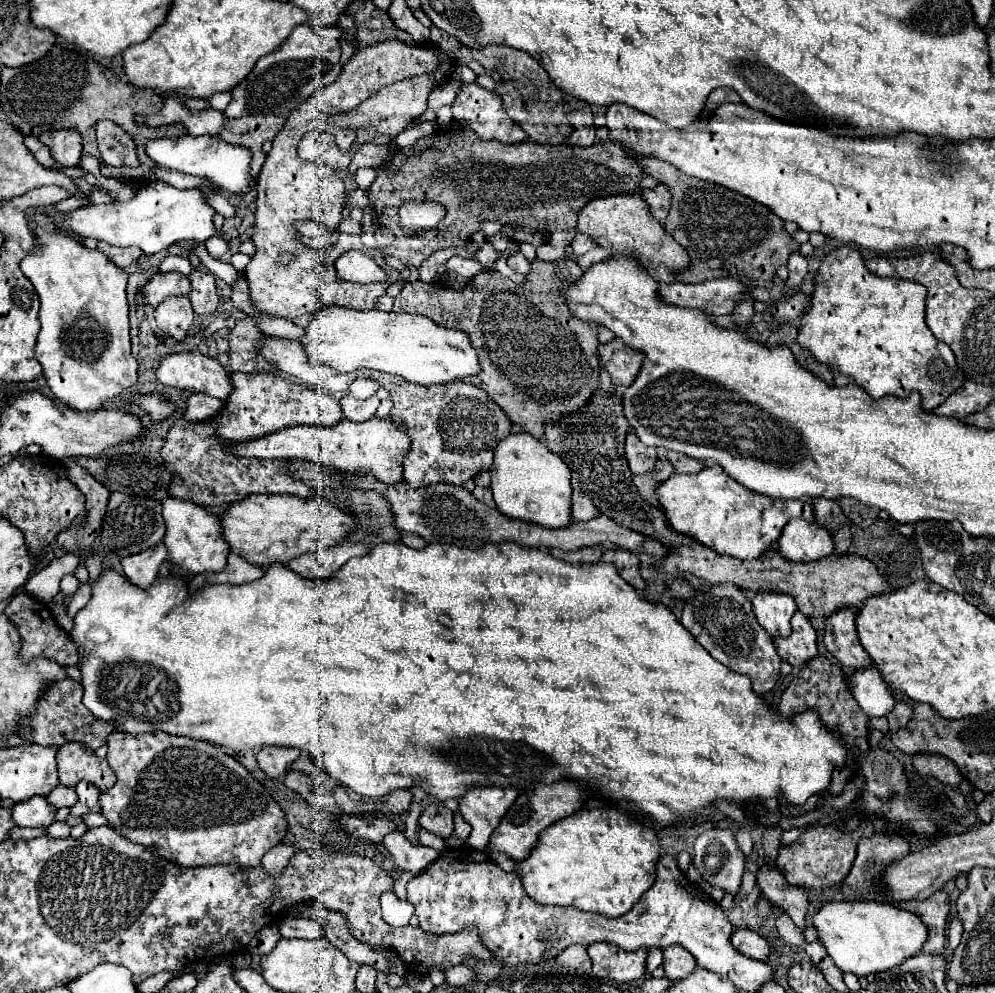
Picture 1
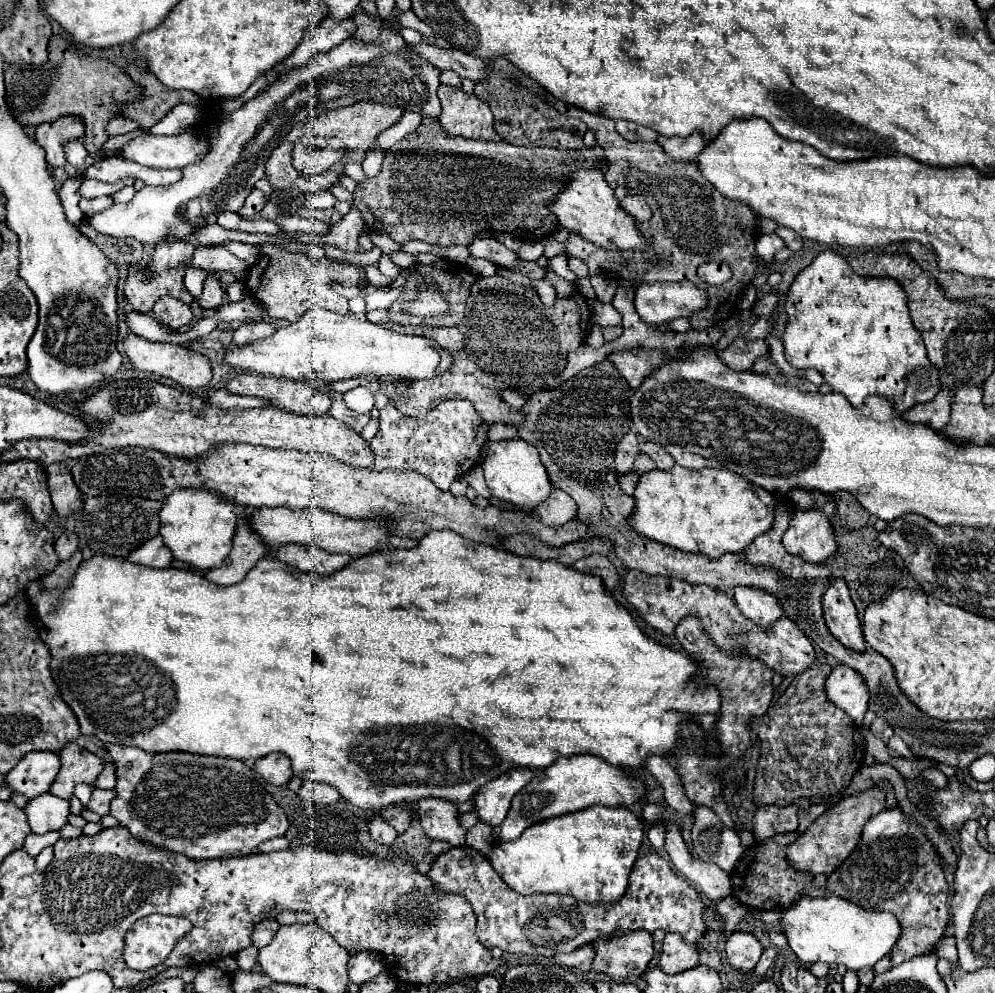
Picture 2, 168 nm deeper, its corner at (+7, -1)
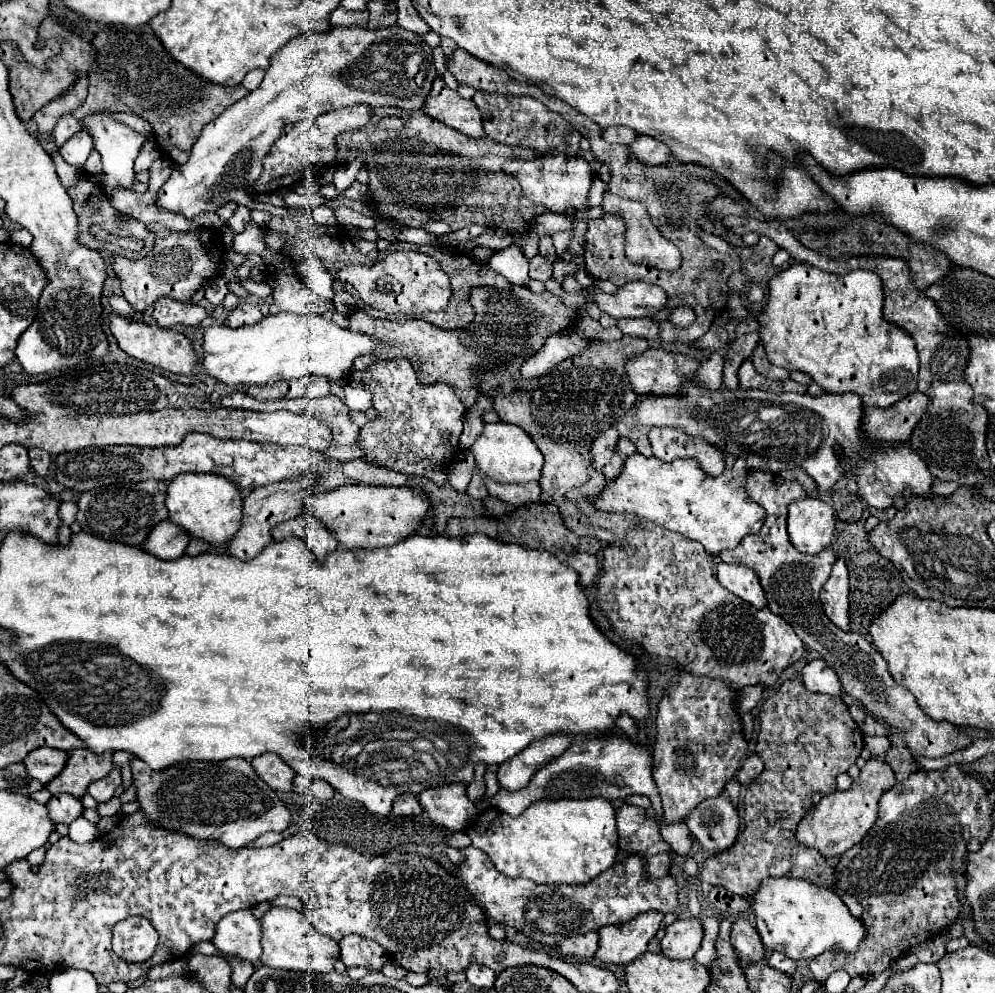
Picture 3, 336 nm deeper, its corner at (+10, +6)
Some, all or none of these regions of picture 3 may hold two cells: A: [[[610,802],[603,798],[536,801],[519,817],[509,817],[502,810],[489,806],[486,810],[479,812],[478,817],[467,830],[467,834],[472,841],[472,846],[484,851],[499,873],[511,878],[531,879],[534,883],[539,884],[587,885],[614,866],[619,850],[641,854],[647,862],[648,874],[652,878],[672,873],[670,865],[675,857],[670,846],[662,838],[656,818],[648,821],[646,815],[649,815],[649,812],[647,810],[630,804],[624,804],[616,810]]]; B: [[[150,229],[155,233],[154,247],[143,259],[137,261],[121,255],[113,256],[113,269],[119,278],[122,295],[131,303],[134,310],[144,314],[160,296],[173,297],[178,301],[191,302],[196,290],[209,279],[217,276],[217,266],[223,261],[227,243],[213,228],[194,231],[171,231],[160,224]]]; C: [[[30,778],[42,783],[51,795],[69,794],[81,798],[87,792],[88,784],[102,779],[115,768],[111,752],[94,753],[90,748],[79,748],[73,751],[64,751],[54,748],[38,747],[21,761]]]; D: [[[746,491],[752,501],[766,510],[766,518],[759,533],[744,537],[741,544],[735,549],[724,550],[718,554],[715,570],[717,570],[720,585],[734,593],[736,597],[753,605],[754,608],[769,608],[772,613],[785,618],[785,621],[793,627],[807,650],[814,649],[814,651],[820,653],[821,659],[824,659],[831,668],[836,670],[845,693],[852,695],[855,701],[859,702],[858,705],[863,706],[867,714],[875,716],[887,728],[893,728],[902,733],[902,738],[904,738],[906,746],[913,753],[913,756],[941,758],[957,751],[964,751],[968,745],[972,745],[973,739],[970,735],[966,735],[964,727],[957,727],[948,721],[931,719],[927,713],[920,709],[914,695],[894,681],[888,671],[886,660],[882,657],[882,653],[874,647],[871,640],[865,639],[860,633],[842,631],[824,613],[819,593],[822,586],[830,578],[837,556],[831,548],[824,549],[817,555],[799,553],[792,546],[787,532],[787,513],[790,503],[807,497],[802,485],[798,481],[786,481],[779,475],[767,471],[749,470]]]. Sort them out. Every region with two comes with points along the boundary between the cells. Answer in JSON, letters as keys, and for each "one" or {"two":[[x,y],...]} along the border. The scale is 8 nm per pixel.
{"A":{"two":[[616,810],[615,818],[619,849]]},"B":"one","C":{"two":[[69,752],[61,771],[44,785]]},"D":{"two":[[718,561],[751,568],[755,572],[764,591],[768,607]]}}

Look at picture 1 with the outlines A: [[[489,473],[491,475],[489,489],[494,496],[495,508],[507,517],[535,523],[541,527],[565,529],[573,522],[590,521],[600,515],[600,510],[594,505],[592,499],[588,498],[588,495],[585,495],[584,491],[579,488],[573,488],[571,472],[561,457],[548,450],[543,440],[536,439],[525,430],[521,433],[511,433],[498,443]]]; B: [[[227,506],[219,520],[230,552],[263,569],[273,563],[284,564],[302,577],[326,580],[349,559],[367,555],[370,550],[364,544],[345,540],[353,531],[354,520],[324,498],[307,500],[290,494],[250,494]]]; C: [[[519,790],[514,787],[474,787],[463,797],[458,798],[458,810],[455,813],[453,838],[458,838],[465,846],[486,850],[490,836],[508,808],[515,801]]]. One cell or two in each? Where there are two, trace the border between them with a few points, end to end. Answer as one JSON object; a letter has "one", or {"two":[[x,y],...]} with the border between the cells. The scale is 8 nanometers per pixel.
{"A":{"two":[[573,488],[571,493],[571,514],[575,521]]},"B":{"two":[[344,540],[326,548],[307,550],[292,558],[287,565]]},"C":{"two":[[457,812],[460,813],[470,828],[470,832],[463,843]]}}

